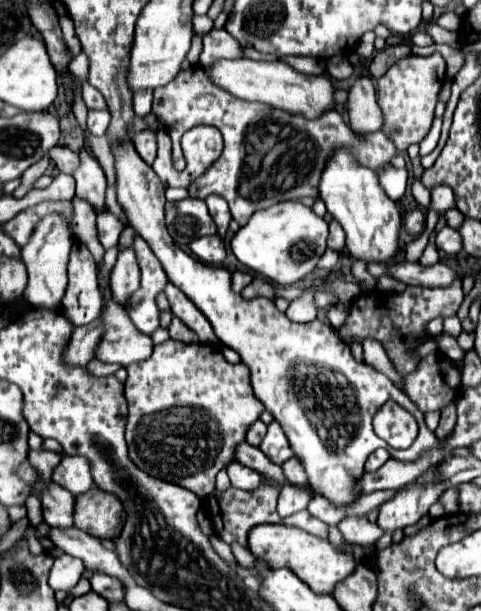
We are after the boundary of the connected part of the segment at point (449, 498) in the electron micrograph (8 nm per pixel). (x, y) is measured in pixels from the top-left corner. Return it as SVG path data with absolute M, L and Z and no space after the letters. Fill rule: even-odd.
M450 487L450 489L446 489L446 491L440 495L438 501L446 507L446 515L458 513L458 487Z

